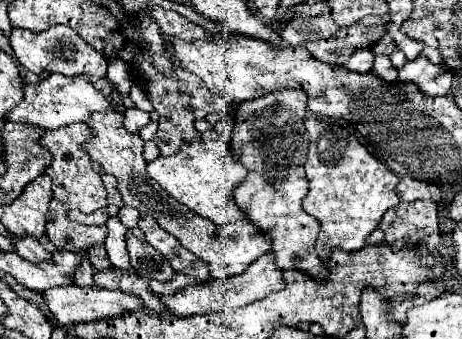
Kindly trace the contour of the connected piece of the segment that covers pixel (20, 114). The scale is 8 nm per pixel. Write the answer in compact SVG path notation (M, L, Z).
M48 75L42 79L38 85L24 85L24 99L8 113L6 119L20 121L20 123L30 123L30 125L40 125L44 129L58 129L64 125L70 125L74 121L88 121L92 113L106 113L114 105L122 107L124 105L124 95L116 89L116 85L108 79L108 85L112 89L110 97L106 97L100 89L96 89L90 81L88 75L80 77L64 77L64 75Z

